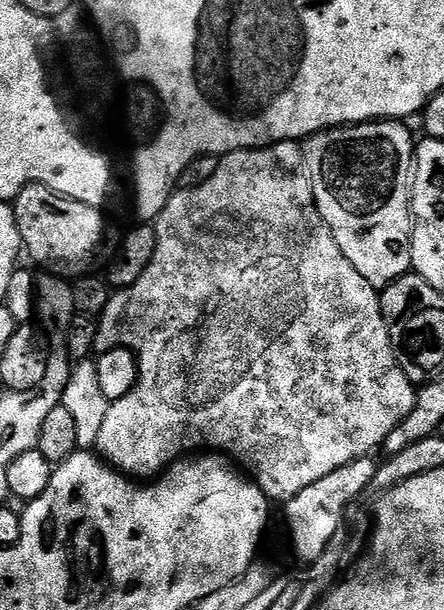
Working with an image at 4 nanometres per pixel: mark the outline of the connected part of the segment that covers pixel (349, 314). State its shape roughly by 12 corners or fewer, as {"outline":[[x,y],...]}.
{"outline":[[304,149],[156,217],[95,451],[287,502],[414,410]]}

